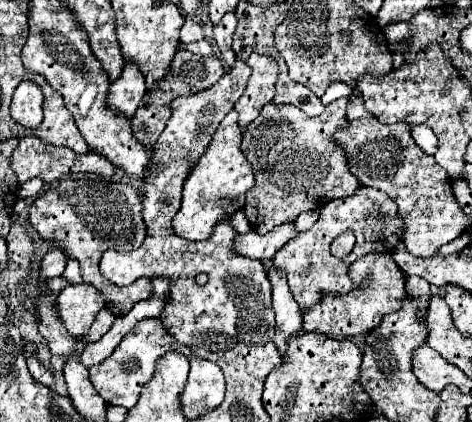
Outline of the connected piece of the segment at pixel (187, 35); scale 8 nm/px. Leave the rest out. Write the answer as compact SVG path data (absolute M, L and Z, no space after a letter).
M187 17L185 23L183 23L183 27L181 27L181 41L183 43L193 43L193 41L201 41L201 39L203 39L201 25L195 19Z

